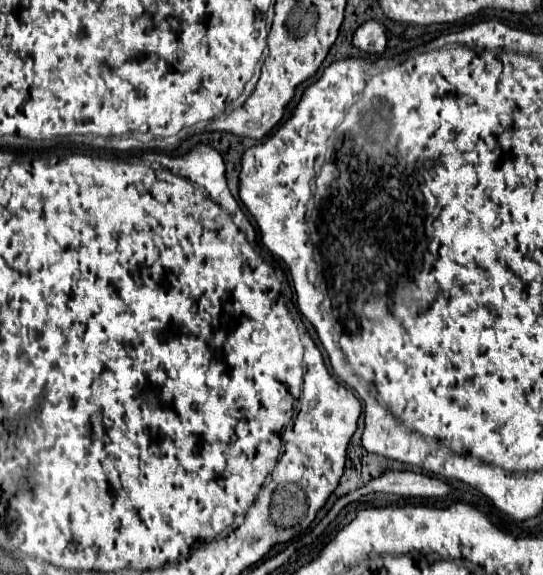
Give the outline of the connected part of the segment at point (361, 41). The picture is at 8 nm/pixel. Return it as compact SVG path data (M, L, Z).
M368 19L354 33L354 45L360 47L362 51L382 53L384 47L386 47L386 43L388 43L386 27L378 19Z

